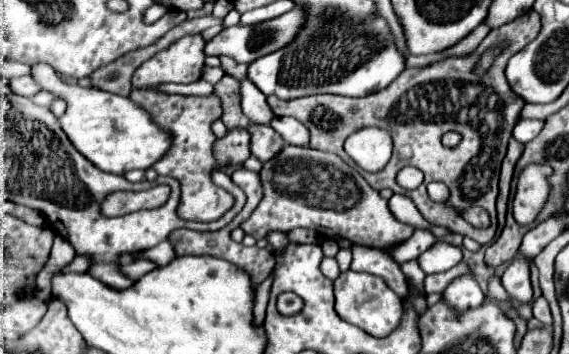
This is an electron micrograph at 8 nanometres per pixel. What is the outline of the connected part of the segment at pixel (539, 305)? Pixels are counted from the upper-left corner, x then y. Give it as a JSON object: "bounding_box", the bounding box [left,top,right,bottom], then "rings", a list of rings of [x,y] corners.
{"bounding_box":[533,297,553,329],"rings":[[[537,297],[537,299],[533,301],[533,317],[539,319],[539,321],[545,325],[545,329],[553,329],[553,327],[551,327],[551,323],[553,323],[551,311],[549,311],[549,305],[547,305],[545,297]]]}

